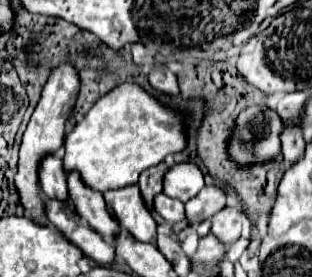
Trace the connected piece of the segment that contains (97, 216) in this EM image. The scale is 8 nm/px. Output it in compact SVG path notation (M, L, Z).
M76 172L68 174L68 194L76 206L76 212L90 224L90 228L94 228L94 232L102 234L104 238L114 238L120 226L118 222L114 222L114 218L106 210L106 202L102 194L90 190L78 178L80 176Z

